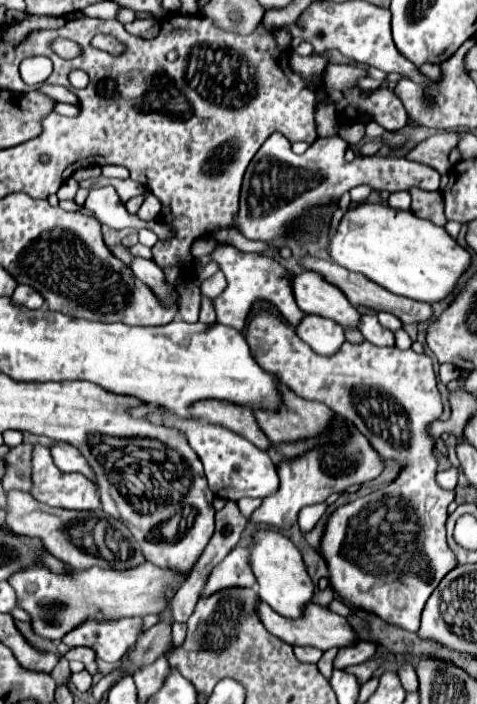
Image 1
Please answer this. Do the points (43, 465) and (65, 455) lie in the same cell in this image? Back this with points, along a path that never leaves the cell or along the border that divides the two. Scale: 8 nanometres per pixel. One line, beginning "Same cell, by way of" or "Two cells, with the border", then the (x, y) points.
Two cells, with the border (50, 448), (54, 463), (56, 464), (56, 467), (60, 469), (60, 471), (81, 473), (85, 478), (90, 479), (92, 483), (97, 484)

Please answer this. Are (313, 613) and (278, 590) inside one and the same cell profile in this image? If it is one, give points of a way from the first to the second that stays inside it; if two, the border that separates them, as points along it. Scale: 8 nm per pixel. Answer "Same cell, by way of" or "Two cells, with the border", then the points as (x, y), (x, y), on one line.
Two cells, with the border (258, 598), (264, 600), (274, 611), (280, 612), (280, 615), (289, 617), (300, 616), (304, 610), (304, 605), (312, 600)

